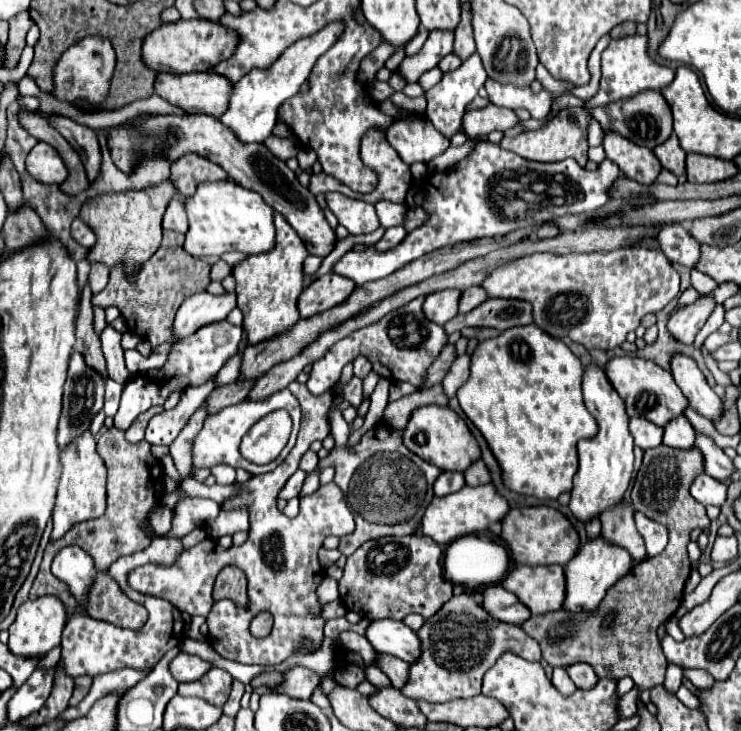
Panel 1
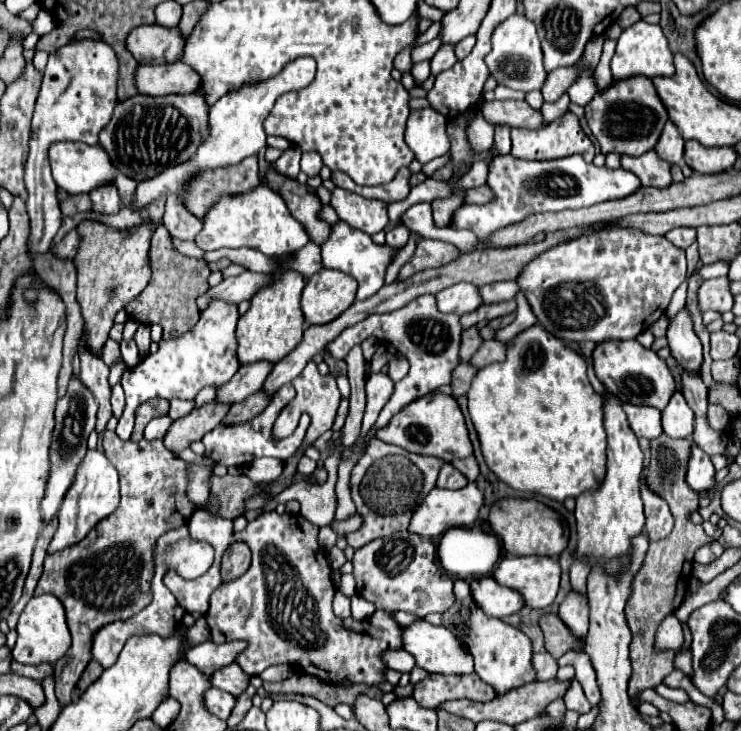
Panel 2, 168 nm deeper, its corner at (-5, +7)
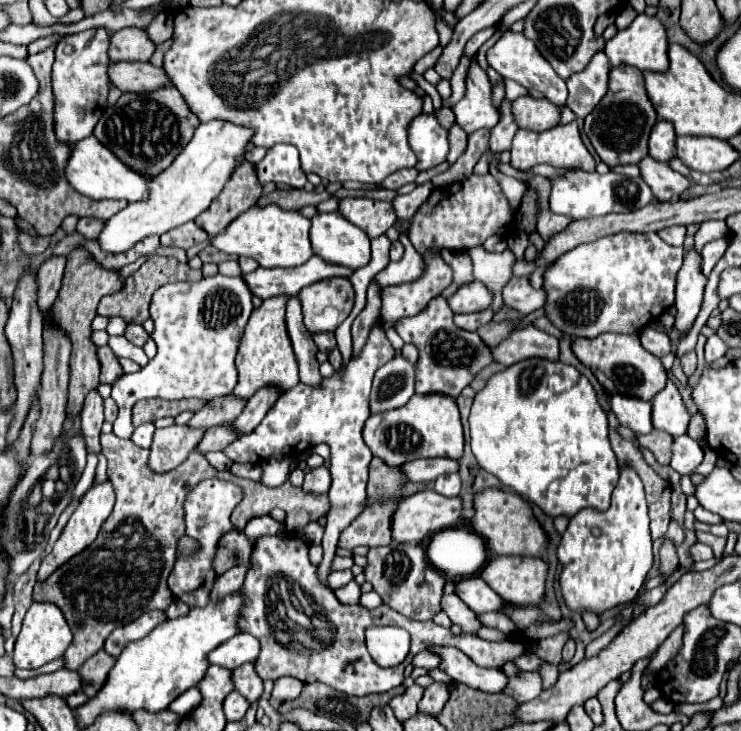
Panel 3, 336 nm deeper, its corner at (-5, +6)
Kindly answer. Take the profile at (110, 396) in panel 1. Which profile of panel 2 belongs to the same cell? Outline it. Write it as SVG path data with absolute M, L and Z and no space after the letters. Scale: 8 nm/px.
M120 383L112 387L111 405L113 416L119 419L125 407L125 394Z

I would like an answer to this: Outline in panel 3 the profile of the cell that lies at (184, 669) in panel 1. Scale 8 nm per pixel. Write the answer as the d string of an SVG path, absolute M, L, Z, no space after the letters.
M238 633L232 639L224 641L220 647L216 647L212 653L208 653L208 663L220 665L232 671L242 663L248 663L248 661L252 663L258 653L260 653L258 639L248 633Z

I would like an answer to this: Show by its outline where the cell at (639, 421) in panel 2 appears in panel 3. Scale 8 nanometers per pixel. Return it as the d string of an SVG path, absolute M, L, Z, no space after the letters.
M612 395L610 405L612 405L612 411L616 413L620 425L632 429L636 435L644 435L654 429L650 403L644 403L642 399L624 397L624 395Z

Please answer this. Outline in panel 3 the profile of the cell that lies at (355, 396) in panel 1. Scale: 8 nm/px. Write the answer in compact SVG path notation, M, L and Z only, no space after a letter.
M314 333L312 337L314 337L314 341L322 353L330 353L336 347L334 333Z

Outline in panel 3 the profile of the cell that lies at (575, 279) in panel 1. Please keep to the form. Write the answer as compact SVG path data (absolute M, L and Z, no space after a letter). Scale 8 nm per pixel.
M618 233L578 245L576 249L560 255L544 271L546 319L570 337L594 339L600 333L626 333L640 335L646 325L656 321L672 303L676 291L676 275L684 261L684 249L672 247L660 239L658 233Z

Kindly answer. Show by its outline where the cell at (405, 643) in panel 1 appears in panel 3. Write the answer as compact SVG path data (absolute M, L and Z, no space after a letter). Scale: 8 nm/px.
M434 645L430 647L430 651L442 659L438 669L450 675L452 681L464 683L484 693L500 693L508 683L508 677L500 669L478 667L476 663L472 663L472 659L468 659L468 655L464 655L456 647L436 647Z

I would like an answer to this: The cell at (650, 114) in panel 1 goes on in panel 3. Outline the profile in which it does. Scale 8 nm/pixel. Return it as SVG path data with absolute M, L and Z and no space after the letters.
M614 67L610 69L608 93L594 107L594 111L584 119L584 133L590 137L598 157L608 165L638 163L648 155L648 137L656 125L658 115L646 95L642 71L636 67Z

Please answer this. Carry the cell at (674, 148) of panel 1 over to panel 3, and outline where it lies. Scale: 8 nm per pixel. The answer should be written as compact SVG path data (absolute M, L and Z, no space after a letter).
M660 119L650 135L650 157L668 163L676 157L676 131L672 123Z

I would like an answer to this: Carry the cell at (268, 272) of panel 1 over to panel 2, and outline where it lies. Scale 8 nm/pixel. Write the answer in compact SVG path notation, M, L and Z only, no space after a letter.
M278 270L274 272L276 284L260 290L250 300L250 310L238 320L236 338L238 338L238 362L252 364L260 360L268 360L272 364L280 362L280 358L288 356L302 338L304 316L300 310L300 294L304 288L304 278L294 270Z

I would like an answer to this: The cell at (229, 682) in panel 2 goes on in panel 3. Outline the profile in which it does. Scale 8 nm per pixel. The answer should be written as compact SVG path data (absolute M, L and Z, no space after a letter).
M244 663L242 667L236 667L232 671L232 683L234 683L234 689L240 695L244 695L250 703L258 701L262 691L264 691L262 689L262 679L256 675L252 663Z

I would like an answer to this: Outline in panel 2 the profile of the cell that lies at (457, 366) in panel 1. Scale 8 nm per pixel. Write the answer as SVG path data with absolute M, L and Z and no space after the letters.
M486 340L480 350L472 356L470 364L476 368L484 368L492 362L502 362L506 358L506 342L500 340Z

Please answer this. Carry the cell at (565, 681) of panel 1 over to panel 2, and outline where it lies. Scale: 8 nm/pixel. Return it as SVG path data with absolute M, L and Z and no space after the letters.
M574 680L572 682L572 686L568 688L568 692L566 692L566 696L564 696L564 702L566 702L566 708L568 710L576 710L578 714L586 714L586 712L590 712L590 704L586 702L586 696L584 696L584 692L582 692L582 686Z

